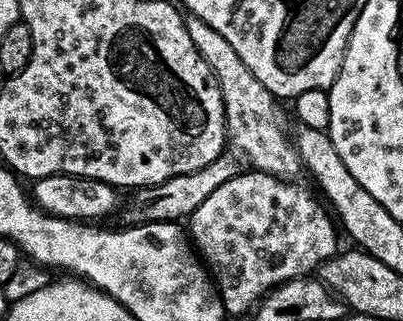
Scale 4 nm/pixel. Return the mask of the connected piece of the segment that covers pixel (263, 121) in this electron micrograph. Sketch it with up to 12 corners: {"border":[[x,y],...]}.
{"border":[[187,16],[212,67],[229,148],[251,170],[297,178],[302,155],[232,43]]}

